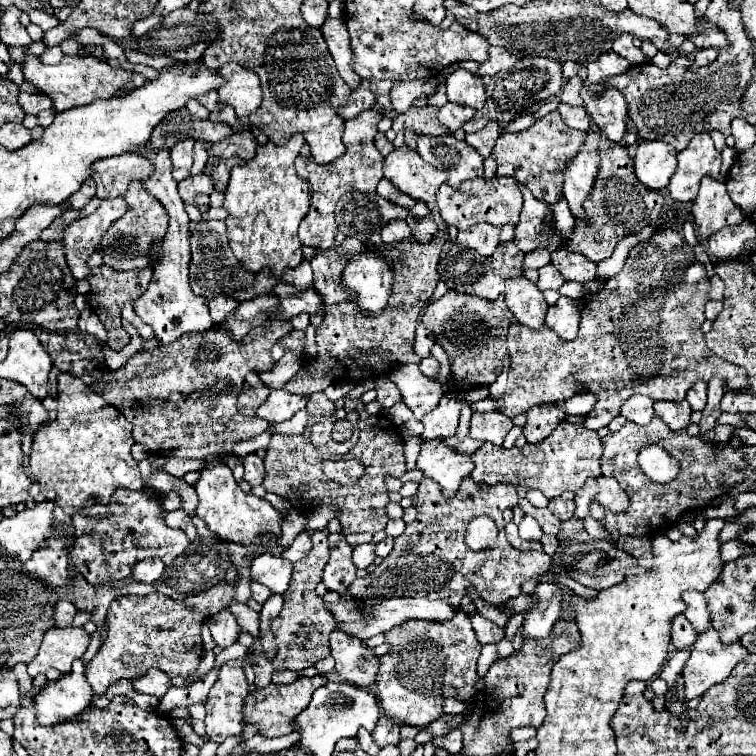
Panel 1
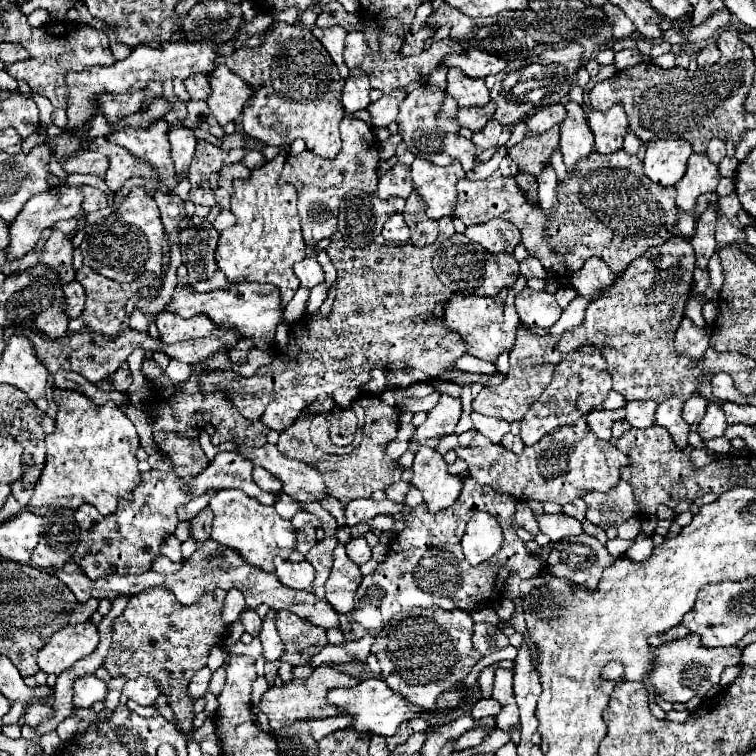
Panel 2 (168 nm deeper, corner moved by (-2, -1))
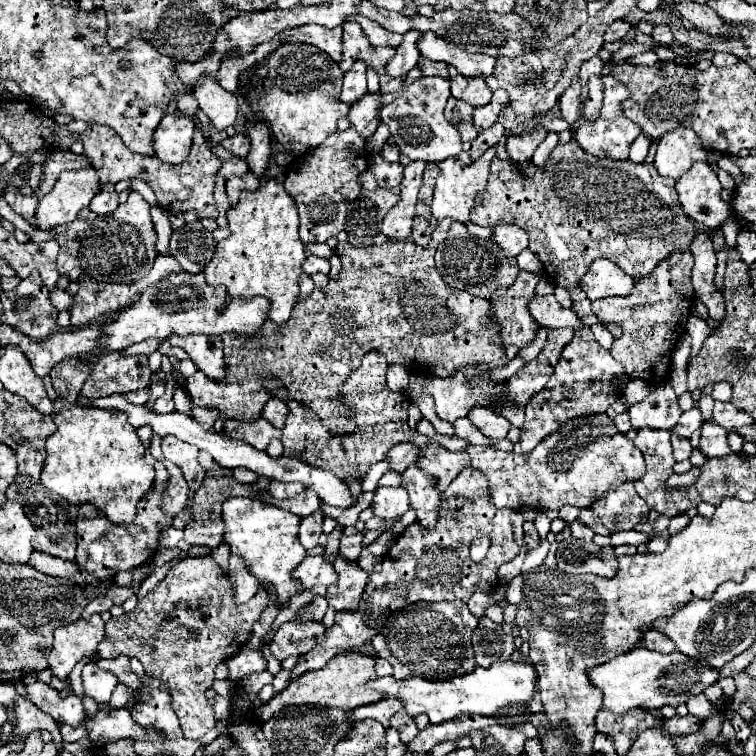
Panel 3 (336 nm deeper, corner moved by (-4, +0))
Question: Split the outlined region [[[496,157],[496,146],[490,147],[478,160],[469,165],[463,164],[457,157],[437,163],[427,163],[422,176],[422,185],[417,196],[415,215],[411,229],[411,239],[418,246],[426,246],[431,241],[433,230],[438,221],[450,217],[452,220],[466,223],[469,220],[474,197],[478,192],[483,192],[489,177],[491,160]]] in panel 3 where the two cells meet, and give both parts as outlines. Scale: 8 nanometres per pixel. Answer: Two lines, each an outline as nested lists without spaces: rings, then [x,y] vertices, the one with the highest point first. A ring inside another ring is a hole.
[[[496,146],[490,147],[478,160],[469,165],[463,164],[457,157],[437,162],[439,175],[434,185],[432,202],[430,204],[431,214],[437,221],[450,217],[452,220],[466,223],[469,220],[471,208],[473,208],[474,197],[478,192],[483,192],[489,177],[491,160],[496,157]]]
[[[427,163],[422,176],[422,185],[417,196],[415,215],[411,229],[411,239],[418,246],[426,246],[431,241],[433,230],[439,224],[437,218],[431,214],[434,185],[439,175],[437,163]]]

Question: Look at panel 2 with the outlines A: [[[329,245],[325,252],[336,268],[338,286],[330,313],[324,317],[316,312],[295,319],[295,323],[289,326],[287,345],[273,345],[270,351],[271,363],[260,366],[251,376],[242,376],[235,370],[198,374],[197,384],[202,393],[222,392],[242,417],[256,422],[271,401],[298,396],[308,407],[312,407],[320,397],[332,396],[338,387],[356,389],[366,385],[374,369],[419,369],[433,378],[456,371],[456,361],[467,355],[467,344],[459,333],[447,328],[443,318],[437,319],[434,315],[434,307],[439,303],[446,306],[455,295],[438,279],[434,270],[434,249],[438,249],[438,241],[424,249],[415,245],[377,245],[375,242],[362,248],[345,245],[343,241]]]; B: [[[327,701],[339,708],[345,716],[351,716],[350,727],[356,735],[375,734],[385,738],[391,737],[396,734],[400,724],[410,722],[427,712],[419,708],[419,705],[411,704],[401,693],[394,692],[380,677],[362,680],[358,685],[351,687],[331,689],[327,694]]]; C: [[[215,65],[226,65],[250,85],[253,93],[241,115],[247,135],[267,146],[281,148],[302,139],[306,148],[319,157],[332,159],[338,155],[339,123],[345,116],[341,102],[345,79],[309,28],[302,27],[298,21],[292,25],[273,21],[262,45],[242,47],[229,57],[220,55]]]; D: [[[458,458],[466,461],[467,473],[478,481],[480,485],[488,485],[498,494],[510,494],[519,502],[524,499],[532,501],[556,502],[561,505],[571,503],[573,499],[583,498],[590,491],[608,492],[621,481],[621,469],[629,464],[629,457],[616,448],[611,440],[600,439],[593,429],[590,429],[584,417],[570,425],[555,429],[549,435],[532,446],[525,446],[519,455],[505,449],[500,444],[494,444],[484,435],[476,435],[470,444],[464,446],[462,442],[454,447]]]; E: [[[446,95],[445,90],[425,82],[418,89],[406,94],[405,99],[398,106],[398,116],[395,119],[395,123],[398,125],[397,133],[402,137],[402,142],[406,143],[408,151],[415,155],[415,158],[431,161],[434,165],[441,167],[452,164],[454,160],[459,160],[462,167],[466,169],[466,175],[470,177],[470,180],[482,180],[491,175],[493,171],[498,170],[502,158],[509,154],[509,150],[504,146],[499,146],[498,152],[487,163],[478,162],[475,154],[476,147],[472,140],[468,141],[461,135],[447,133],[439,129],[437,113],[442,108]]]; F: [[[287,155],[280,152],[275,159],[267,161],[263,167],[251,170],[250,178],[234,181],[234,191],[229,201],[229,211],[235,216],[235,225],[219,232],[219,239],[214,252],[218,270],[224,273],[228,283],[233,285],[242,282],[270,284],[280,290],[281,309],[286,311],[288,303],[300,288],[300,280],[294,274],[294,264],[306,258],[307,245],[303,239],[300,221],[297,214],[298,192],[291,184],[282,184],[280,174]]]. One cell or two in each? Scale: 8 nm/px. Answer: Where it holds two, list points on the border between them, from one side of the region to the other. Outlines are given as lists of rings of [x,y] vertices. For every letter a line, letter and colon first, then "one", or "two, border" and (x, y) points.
A: one
B: one
C: one
D: one
E: one
F: one

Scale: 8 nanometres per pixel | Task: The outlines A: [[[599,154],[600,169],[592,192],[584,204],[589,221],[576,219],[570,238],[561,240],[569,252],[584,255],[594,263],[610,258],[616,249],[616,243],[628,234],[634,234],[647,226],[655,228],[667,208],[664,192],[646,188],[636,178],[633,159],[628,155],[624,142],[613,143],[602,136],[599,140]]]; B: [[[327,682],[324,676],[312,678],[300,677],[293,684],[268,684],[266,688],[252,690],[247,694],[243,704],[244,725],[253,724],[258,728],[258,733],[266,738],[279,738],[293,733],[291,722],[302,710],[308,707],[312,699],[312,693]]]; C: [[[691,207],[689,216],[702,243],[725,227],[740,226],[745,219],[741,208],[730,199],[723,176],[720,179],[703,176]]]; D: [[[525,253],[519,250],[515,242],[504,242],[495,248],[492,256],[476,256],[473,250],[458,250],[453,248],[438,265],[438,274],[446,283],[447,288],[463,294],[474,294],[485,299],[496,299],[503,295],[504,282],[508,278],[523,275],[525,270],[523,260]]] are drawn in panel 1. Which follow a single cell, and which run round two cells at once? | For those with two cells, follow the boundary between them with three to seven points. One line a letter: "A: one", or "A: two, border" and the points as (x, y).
A: one
B: one
C: one
D: one

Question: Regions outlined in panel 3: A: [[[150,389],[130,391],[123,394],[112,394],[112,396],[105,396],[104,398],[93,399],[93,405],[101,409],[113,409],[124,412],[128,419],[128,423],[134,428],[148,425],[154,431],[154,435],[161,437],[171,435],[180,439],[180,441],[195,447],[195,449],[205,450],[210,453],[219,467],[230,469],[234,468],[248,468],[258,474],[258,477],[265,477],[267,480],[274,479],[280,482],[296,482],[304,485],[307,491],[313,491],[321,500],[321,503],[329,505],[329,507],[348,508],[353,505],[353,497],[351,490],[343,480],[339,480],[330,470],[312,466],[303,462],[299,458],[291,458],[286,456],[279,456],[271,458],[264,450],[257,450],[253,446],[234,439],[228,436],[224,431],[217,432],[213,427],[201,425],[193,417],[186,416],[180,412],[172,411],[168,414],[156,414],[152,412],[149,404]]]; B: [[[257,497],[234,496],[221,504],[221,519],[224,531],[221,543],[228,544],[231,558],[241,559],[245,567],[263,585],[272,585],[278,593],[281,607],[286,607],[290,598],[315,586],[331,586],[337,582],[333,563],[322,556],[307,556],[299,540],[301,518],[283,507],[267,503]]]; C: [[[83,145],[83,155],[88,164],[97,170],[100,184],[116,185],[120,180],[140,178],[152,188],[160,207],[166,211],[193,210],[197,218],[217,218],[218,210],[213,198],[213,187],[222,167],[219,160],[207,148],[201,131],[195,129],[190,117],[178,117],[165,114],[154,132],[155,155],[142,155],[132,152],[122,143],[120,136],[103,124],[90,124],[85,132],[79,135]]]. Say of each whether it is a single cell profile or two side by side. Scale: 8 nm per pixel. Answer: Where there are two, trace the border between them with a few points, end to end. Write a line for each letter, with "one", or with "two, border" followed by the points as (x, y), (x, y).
A: two, border (123, 394), (128, 401), (134, 404), (147, 405)
B: two, border (307, 556), (291, 572), (291, 575), (302, 589)
C: two, border (195, 129), (187, 158), (181, 163), (168, 163), (154, 155)

